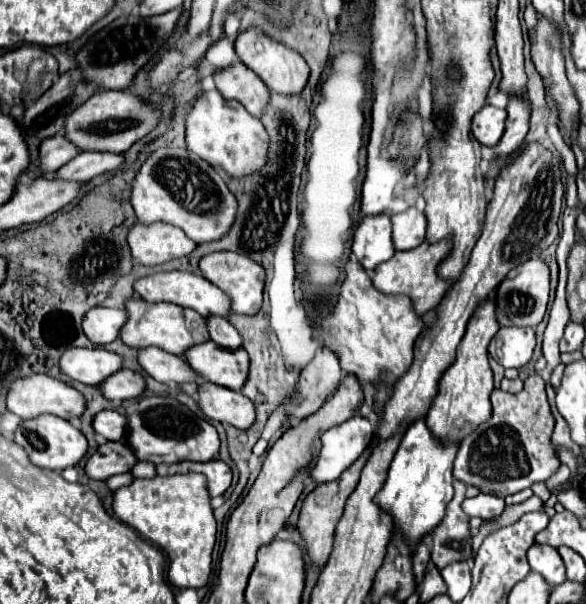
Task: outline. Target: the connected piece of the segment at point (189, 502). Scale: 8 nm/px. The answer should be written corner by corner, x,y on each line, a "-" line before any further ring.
174,474
174,476
154,476
154,478
134,478
128,486
114,492
112,502
114,514
128,526
132,526
142,538
154,542
168,556
168,580
176,588
200,588
206,586
212,564
212,548
216,542
216,520
210,506
210,496
206,490
206,480
202,474

